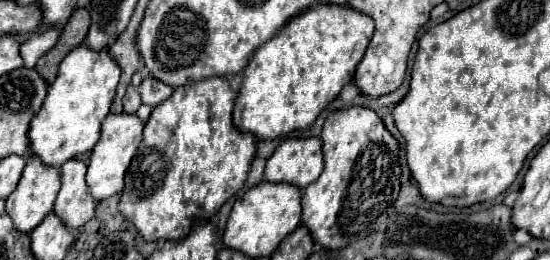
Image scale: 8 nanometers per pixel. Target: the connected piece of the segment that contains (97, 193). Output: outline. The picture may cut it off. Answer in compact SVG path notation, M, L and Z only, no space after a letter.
M110 113L104 119L102 135L100 135L100 141L92 149L92 159L88 163L88 173L86 173L86 183L96 201L118 195L124 189L124 175L142 141L142 133L144 133L144 123L134 113L132 115L130 113L120 113L120 115Z

